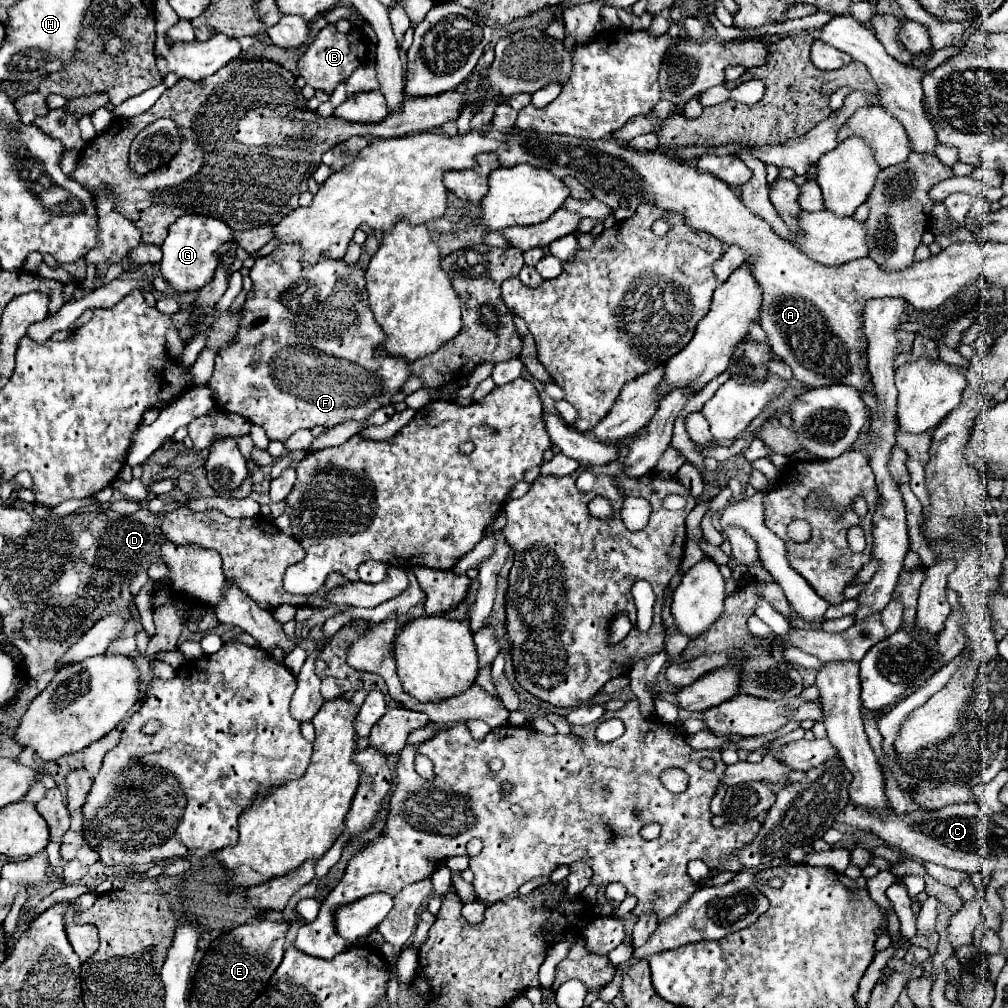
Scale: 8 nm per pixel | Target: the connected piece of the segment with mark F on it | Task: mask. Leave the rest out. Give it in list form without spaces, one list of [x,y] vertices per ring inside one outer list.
[[[280,244],[272,254],[264,256],[264,258],[258,258],[254,262],[254,266],[250,268],[250,278],[252,278],[252,290],[248,292],[248,300],[244,302],[244,320],[240,320],[240,328],[236,332],[236,340],[218,352],[216,356],[216,368],[214,368],[214,374],[208,382],[208,386],[212,388],[214,392],[214,398],[218,402],[218,406],[226,412],[236,412],[244,418],[248,418],[252,424],[258,424],[266,430],[268,438],[270,440],[288,440],[296,430],[300,428],[312,428],[316,424],[324,426],[324,428],[332,428],[344,420],[364,420],[368,418],[374,410],[382,408],[382,406],[388,406],[390,404],[390,398],[400,392],[402,384],[408,380],[410,376],[410,364],[404,362],[404,360],[398,360],[398,358],[384,358],[384,356],[374,356],[376,352],[376,344],[380,344],[384,340],[384,332],[380,330],[380,326],[376,324],[370,308],[368,308],[368,302],[366,302],[366,290],[364,290],[364,270],[354,264],[354,266],[346,266],[342,260],[330,260],[330,258],[320,258],[316,266],[312,268],[304,268],[300,264],[300,246],[296,244]]]

